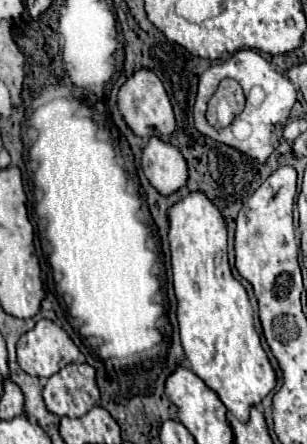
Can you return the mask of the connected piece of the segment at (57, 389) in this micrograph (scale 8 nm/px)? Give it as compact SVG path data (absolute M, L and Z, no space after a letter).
M87 363L67 365L47 381L43 399L53 415L71 419L85 415L99 399L95 369Z

